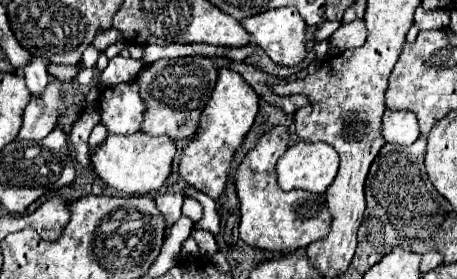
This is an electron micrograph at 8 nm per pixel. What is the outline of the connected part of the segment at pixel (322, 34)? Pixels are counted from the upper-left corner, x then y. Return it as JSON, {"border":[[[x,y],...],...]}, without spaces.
{"border":[[[322,22],[316,30],[314,30],[314,40],[316,42],[322,42],[322,40],[326,40],[336,28],[340,28],[340,22]]]}

